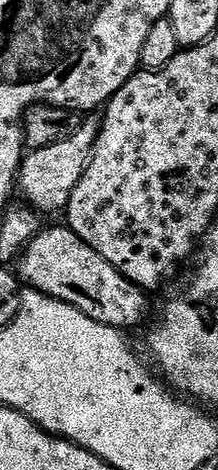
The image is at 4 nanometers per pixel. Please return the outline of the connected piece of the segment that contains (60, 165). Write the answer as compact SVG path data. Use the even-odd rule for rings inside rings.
M89 118L73 137L30 151L22 159L21 171L17 173L19 192L25 195L24 203L38 214L64 213L71 202L71 194L75 194L75 186L79 186L79 178L83 178L89 159L93 157L93 149L97 146L97 133L100 131L100 119Z

